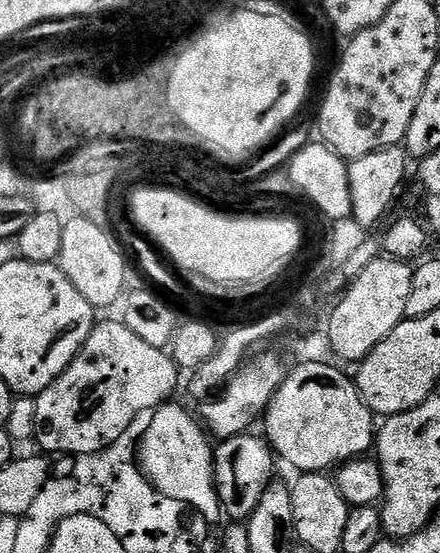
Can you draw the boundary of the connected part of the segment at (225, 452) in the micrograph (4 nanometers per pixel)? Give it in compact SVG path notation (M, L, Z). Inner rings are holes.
M252 434L232 435L229 439L217 442L214 447L212 472L216 475L220 510L227 518L229 515L232 521L247 521L254 513L258 501L262 501L262 493L266 493L269 483L274 479L274 452L259 434Z

